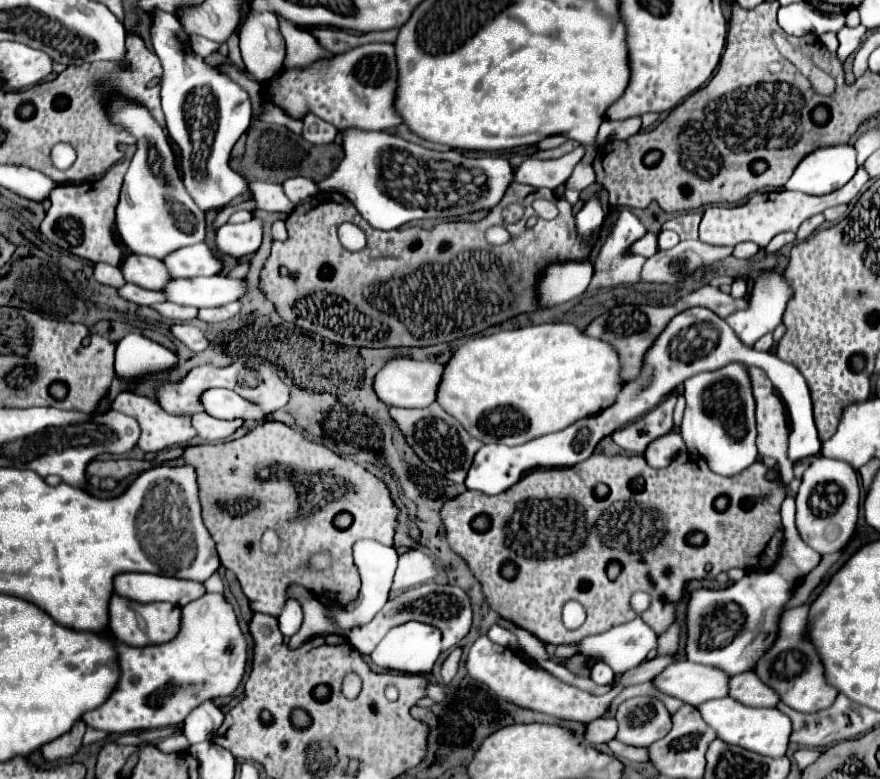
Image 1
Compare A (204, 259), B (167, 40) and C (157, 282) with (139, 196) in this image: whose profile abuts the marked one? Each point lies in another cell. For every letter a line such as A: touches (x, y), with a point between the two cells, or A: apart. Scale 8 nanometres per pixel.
A: touches (182, 247)
B: touches (190, 195)
C: touches (145, 255)

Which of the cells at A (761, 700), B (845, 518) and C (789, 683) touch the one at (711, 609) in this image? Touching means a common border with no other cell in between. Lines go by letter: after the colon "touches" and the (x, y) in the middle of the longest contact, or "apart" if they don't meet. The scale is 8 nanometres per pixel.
A: touches (741, 673)
B: touches (799, 533)
C: touches (772, 642)

